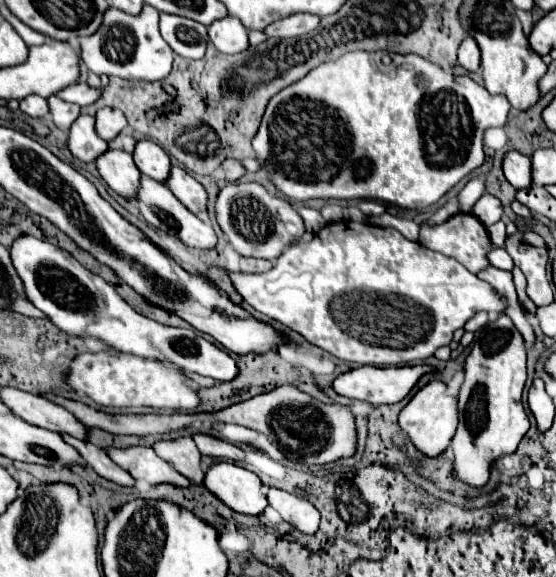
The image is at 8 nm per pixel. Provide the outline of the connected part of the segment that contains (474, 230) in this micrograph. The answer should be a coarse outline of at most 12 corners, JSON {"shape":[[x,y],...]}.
{"shape":[[474,214],[421,224],[419,242],[477,274],[495,248]]}

